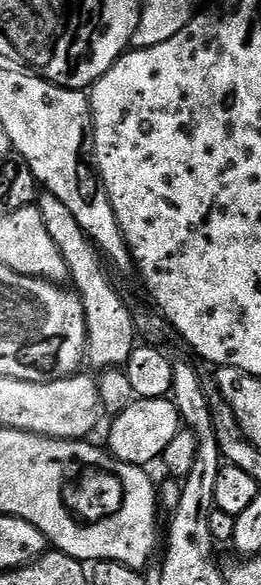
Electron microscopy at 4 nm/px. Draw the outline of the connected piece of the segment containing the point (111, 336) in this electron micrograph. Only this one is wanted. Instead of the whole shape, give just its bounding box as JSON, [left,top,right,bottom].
[36,191,136,369]

